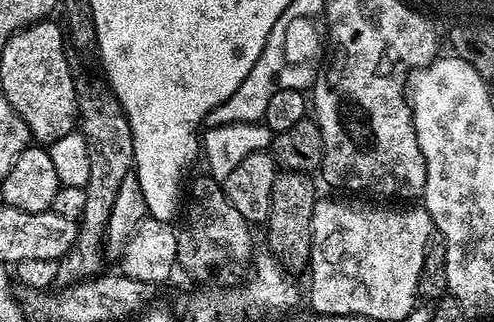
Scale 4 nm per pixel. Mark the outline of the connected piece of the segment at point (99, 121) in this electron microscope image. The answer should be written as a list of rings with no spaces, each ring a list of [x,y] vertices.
[[[99,79],[77,80],[78,85],[78,122],[86,144],[90,168],[84,193],[84,213],[78,223],[78,236],[74,248],[63,255],[58,265],[58,283],[69,285],[103,274],[104,248],[106,246],[106,226],[112,217],[112,205],[116,205],[116,193],[134,169],[134,146],[132,129],[124,109],[114,92],[105,89]]]

